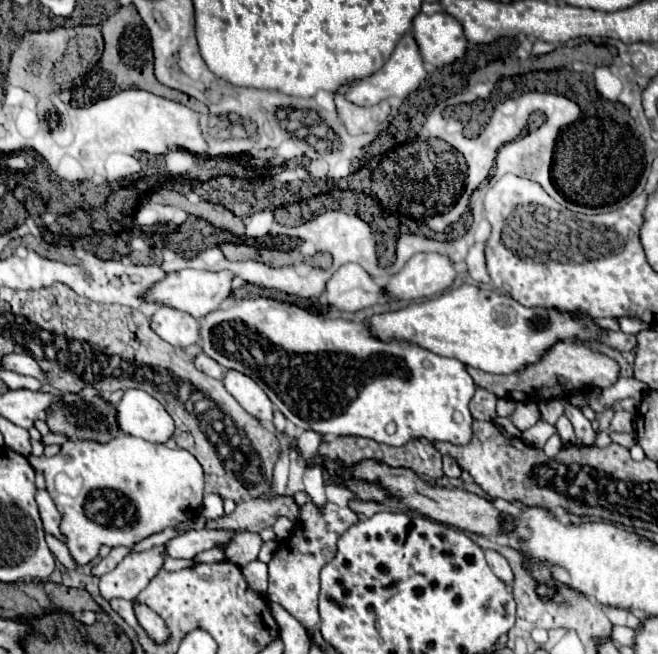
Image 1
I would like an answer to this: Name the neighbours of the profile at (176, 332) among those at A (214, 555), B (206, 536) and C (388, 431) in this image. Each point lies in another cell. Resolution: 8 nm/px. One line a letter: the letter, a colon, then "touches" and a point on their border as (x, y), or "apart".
A: apart
B: apart
C: touches (198, 331)

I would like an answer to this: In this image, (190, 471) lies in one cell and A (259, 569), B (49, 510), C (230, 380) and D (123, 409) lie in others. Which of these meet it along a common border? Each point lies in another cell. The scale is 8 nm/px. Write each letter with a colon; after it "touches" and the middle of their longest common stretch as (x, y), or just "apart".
A: apart
B: touches (59, 513)
C: apart
D: touches (142, 438)

